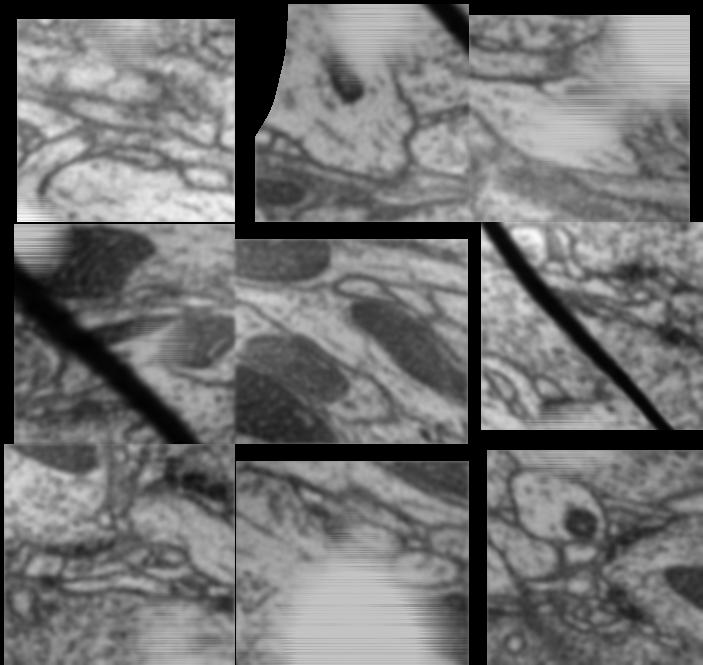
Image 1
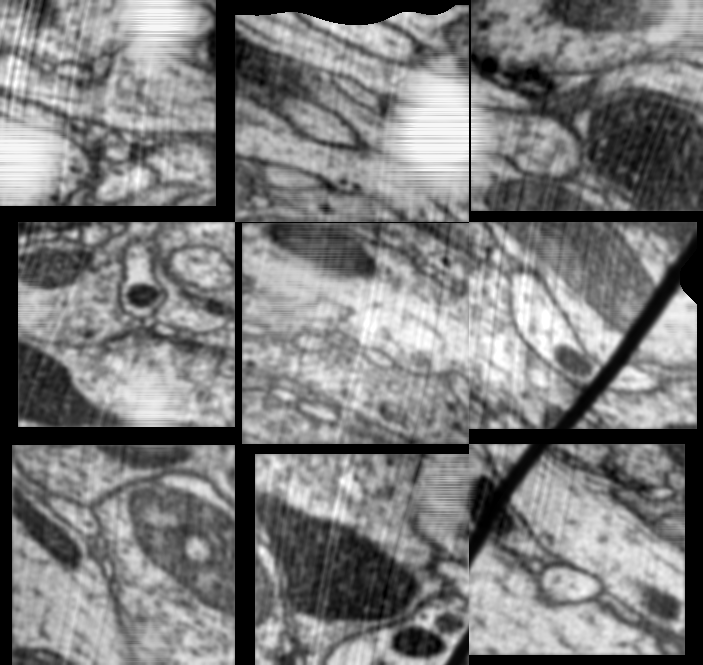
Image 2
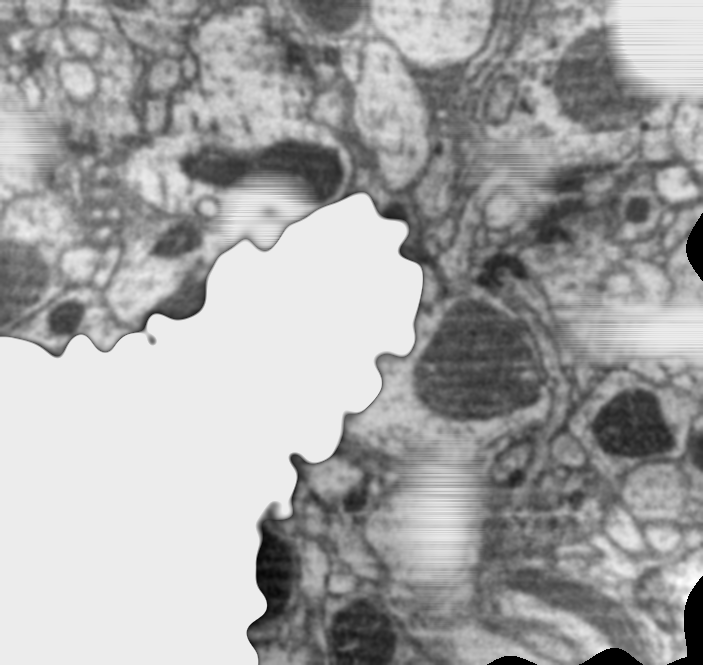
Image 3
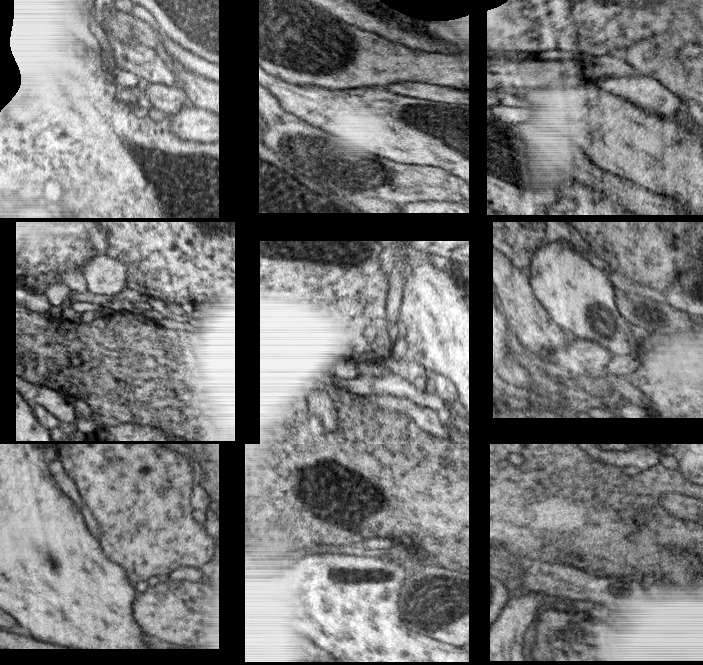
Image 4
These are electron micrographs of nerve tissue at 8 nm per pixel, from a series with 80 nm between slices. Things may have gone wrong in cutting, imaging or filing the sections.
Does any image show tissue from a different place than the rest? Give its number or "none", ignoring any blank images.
3

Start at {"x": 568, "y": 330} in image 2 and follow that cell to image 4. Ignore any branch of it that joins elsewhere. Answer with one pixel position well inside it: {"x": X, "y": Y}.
{"x": 573, "y": 292}

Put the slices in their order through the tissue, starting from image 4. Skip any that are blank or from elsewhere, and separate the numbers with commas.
4, 1, 2

